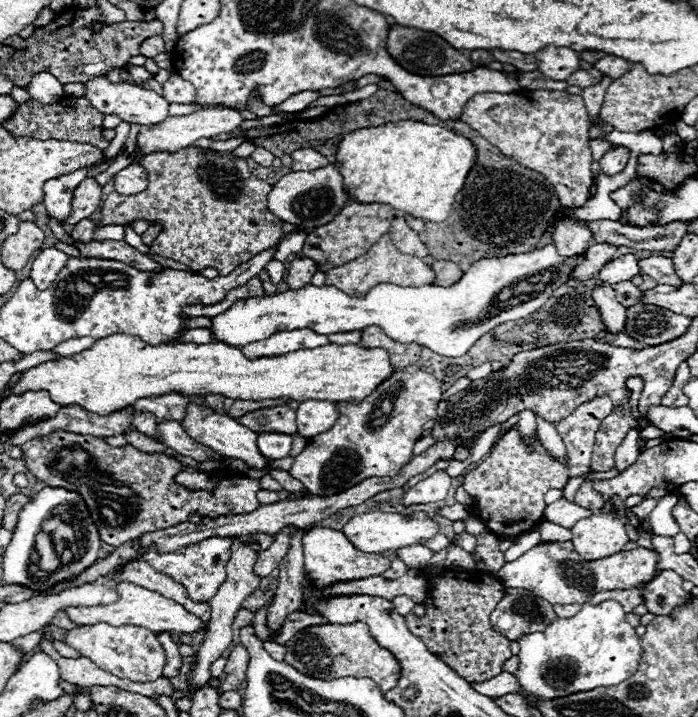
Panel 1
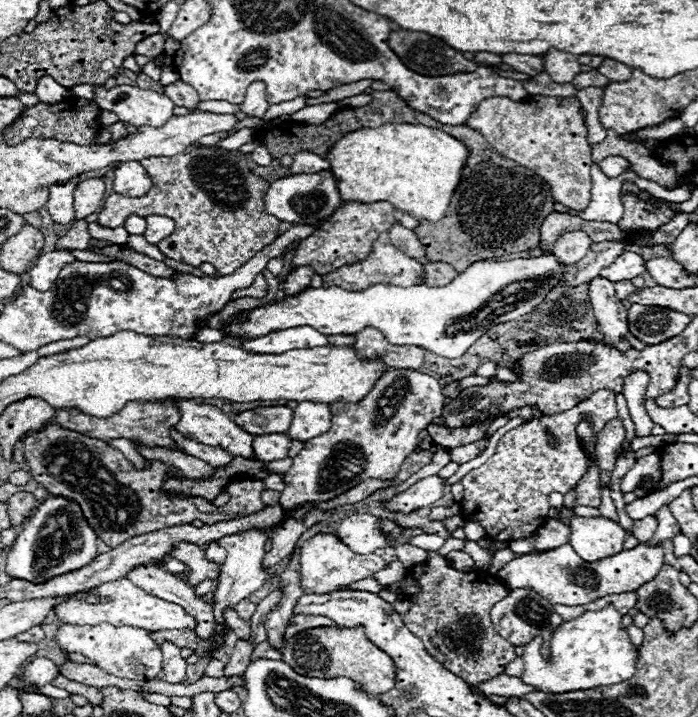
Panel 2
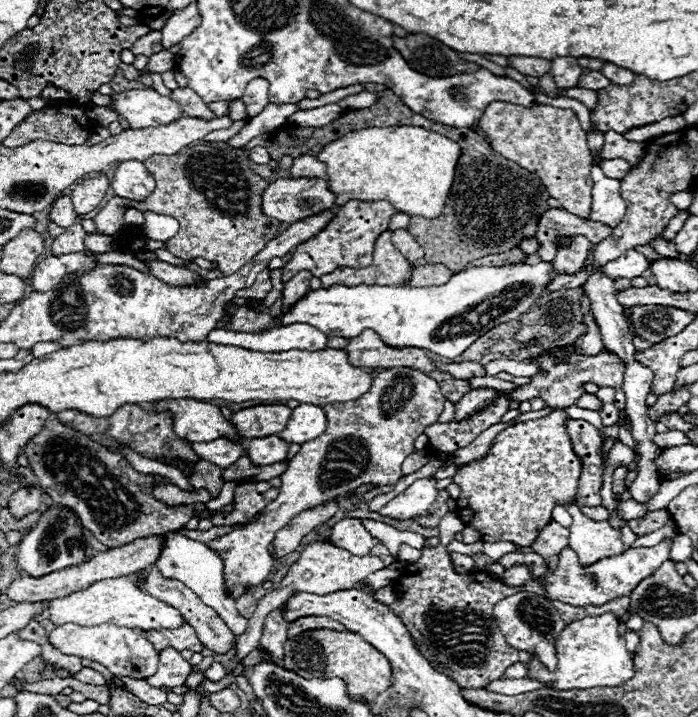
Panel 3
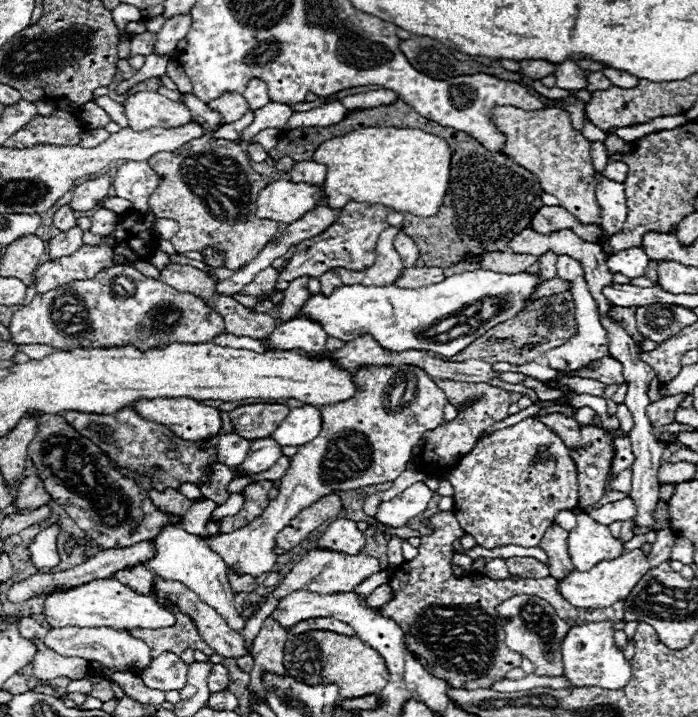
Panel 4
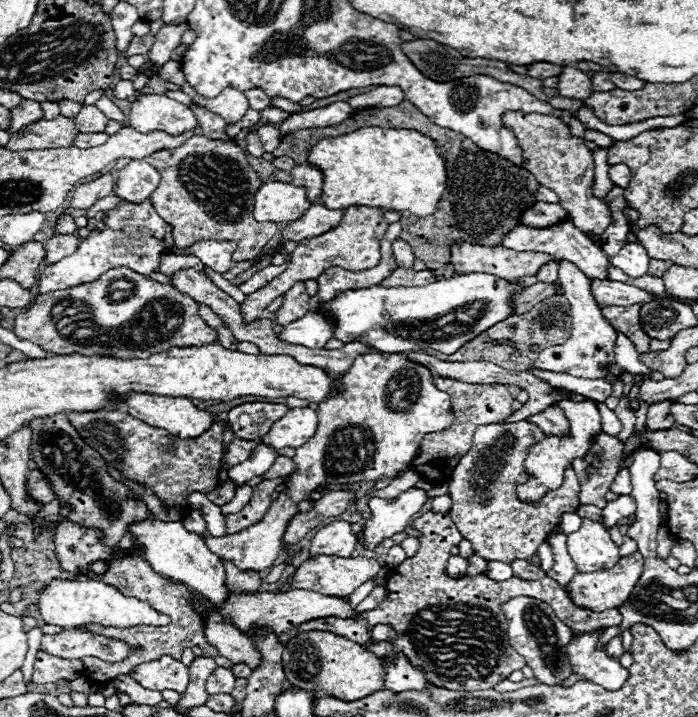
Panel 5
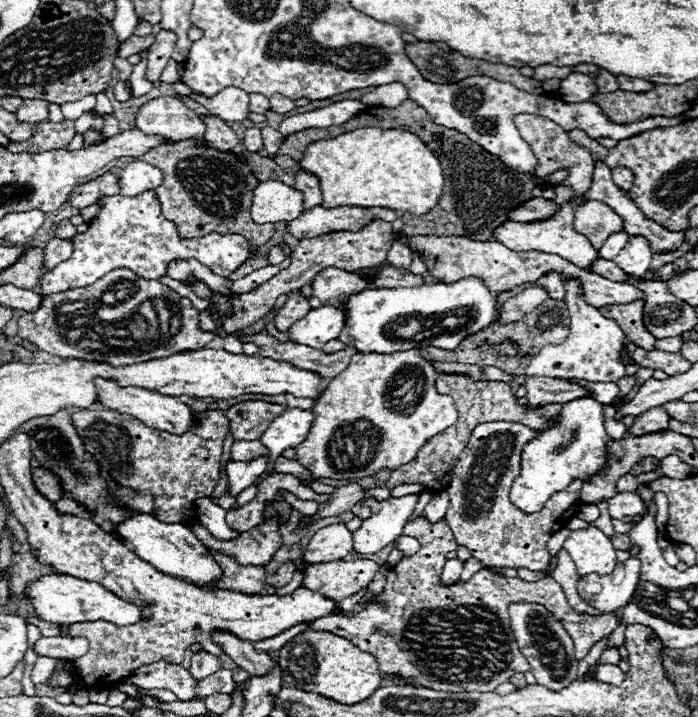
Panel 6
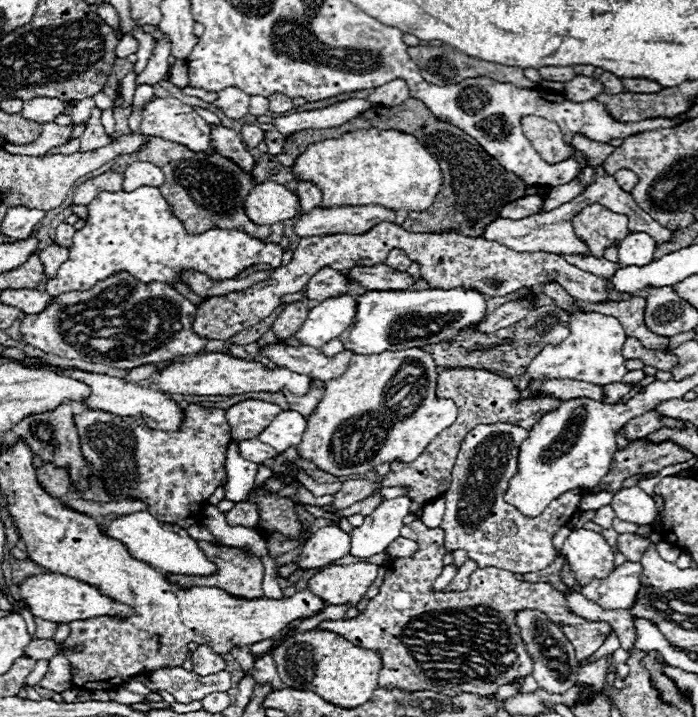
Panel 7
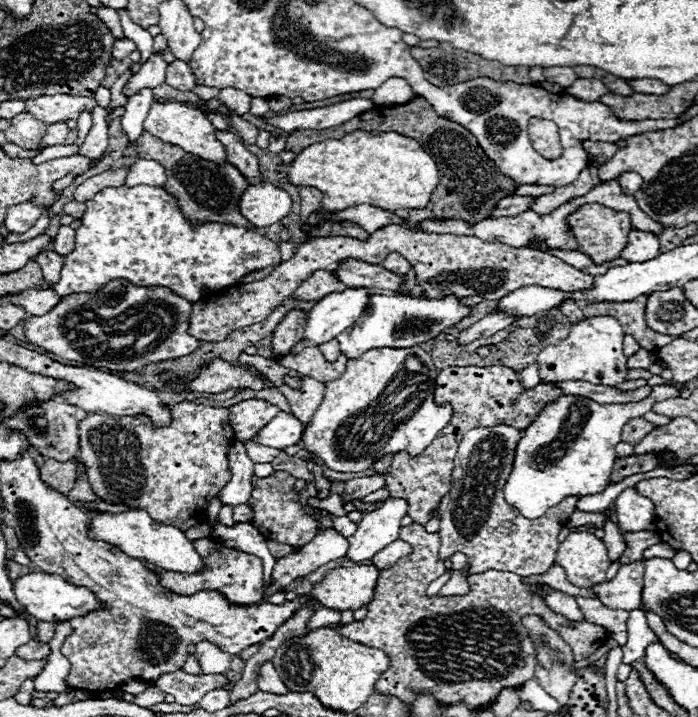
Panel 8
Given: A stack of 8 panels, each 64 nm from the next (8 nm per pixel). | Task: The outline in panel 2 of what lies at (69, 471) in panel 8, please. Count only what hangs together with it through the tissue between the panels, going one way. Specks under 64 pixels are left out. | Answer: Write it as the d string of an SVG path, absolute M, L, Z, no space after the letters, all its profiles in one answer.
M16 492L10 496L10 500L6 504L8 504L8 516L10 516L12 526L20 526L22 520L28 516L28 512L32 508L36 508L38 500L30 492Z

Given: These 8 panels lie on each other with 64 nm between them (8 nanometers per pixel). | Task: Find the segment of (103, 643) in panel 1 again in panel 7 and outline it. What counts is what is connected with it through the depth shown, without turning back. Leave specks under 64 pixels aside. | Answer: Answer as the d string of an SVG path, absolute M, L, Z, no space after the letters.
M34 638L28 648L24 648L24 656L32 660L50 660L58 652L58 646L54 640L38 640Z

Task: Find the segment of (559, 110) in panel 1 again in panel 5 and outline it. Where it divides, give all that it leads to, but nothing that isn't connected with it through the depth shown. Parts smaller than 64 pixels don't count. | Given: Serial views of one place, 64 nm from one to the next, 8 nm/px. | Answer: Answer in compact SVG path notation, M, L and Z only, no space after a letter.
M506 112L504 124L510 126L524 148L524 158L528 160L526 170L536 176L536 180L554 190L560 198L560 206L570 212L572 222L582 232L590 234L594 242L600 242L602 234L612 222L612 214L608 206L592 196L592 184L594 184L594 162L592 152L580 138L572 138L568 126L554 118L544 114L524 114L524 112Z

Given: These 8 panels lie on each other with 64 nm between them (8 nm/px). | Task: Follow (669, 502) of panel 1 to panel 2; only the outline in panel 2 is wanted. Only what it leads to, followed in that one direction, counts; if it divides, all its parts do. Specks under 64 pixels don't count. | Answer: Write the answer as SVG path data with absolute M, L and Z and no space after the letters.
M666 504L664 508L660 508L660 510L656 512L656 516L658 516L658 528L656 528L654 536L652 536L648 542L644 542L644 544L648 544L648 546L660 544L660 540L672 540L672 538L680 532L680 530L678 530L678 524L676 524L676 520L674 520L674 516L672 516L670 510L668 510L668 504Z

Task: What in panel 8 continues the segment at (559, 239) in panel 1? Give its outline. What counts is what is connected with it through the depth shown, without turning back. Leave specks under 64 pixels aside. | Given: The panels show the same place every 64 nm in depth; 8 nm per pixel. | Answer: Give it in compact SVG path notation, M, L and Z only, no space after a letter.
M594 316L584 318L578 324L572 324L570 334L558 346L544 348L536 362L540 366L540 378L544 382L566 382L566 380L582 380L590 384L616 386L626 382L628 366L626 356L622 352L624 330L620 322L612 316Z

